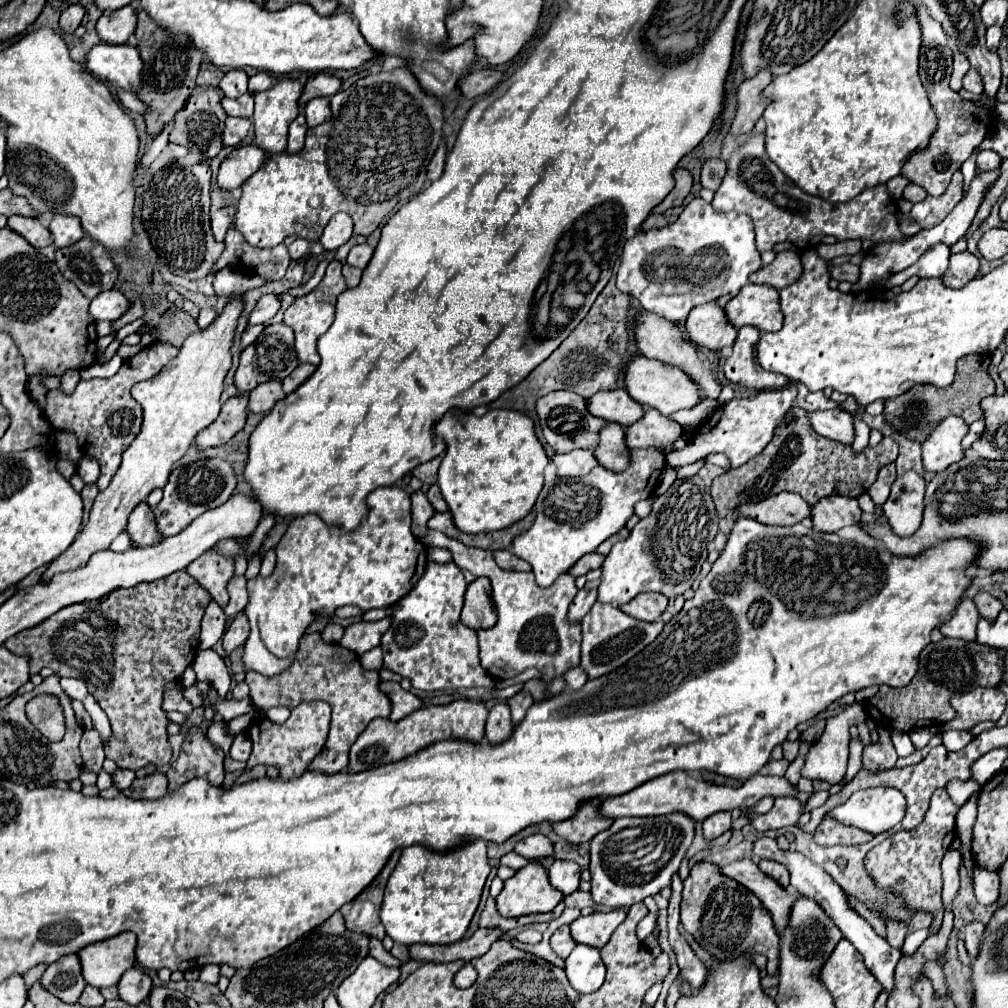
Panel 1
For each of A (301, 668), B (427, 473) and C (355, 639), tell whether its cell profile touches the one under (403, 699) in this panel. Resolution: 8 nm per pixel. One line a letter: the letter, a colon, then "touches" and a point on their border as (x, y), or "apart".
A: touches (387, 697)
B: apart
C: apart

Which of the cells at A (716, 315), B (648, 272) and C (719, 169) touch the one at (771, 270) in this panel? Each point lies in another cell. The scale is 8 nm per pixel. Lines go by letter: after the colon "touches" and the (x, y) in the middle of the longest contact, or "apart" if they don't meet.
A: apart
B: touches (754, 273)
C: apart

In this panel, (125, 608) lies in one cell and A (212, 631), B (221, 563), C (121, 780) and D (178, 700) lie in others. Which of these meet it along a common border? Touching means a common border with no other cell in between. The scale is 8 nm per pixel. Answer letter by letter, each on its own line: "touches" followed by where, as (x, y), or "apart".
A: touches (200, 623)
B: touches (199, 583)
C: touches (128, 768)
D: touches (163, 696)

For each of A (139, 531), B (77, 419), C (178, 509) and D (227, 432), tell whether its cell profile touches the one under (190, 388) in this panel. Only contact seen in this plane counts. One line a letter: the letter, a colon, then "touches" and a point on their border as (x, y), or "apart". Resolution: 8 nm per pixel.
A: touches (131, 512)
B: touches (142, 415)
C: touches (168, 477)
D: touches (209, 424)

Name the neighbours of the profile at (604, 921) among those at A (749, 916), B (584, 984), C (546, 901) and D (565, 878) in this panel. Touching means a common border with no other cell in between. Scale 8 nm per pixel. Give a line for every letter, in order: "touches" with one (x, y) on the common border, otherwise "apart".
A: apart
B: touches (588, 945)
C: apart
D: apart

